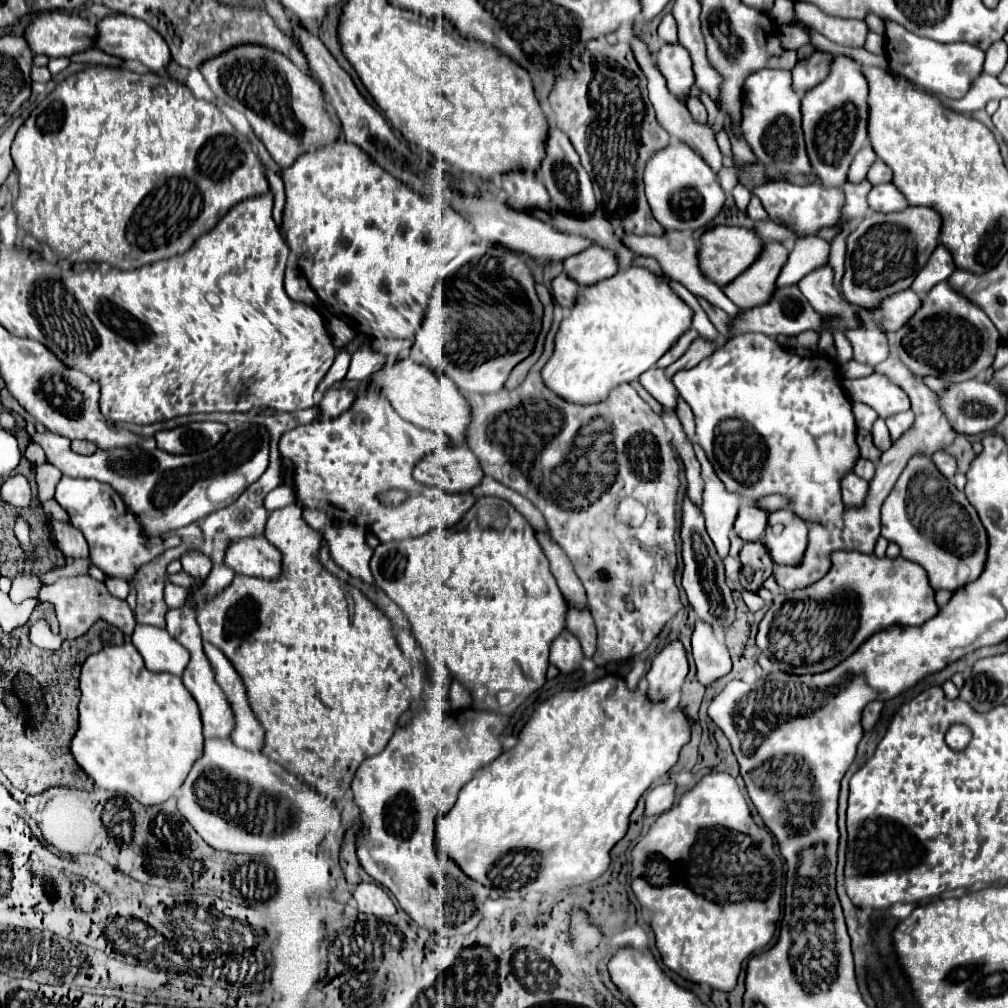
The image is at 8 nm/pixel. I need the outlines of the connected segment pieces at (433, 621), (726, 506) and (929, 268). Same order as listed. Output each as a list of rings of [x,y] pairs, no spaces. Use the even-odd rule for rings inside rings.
[[[479,497],[455,527],[459,529],[433,529],[421,537],[379,543],[371,559],[371,573],[377,587],[381,587],[407,615],[429,667],[433,667],[431,649],[435,647],[453,677],[471,691],[475,709],[511,715],[529,695],[545,685],[549,647],[565,629],[567,601],[549,571],[549,561],[533,527],[509,501]],[[501,691],[511,691],[513,695],[507,707],[501,707],[497,701]]]
[[[699,445],[695,447],[695,455],[701,463],[701,469],[703,469],[701,475],[705,479],[703,507],[701,509],[705,515],[707,533],[713,539],[719,557],[725,559],[729,553],[729,533],[733,529],[733,523],[735,523],[735,517],[739,511],[739,495],[729,493],[725,489],[721,479],[715,475],[713,465],[709,463],[705,451]]]
[[[939,245],[929,257],[927,265],[919,271],[911,289],[917,291],[917,295],[925,297],[931,291],[931,287],[935,287],[941,281],[947,281],[953,271],[955,271],[955,263],[953,263],[951,253],[943,245]]]

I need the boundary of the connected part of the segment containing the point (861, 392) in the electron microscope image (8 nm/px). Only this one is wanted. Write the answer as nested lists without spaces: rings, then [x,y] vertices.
[[[873,373],[863,379],[841,379],[841,387],[847,395],[851,395],[851,401],[857,399],[861,403],[867,403],[883,419],[911,407],[907,393],[881,373]]]

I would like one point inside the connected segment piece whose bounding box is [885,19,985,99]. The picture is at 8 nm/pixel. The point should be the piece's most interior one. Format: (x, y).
(947, 70)

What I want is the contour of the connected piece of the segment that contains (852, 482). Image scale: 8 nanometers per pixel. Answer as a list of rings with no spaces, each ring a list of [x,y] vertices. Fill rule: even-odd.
[[[847,473],[841,479],[841,493],[843,493],[845,507],[857,507],[857,503],[861,503],[861,499],[865,497],[865,487],[867,481],[857,477],[855,473]]]

